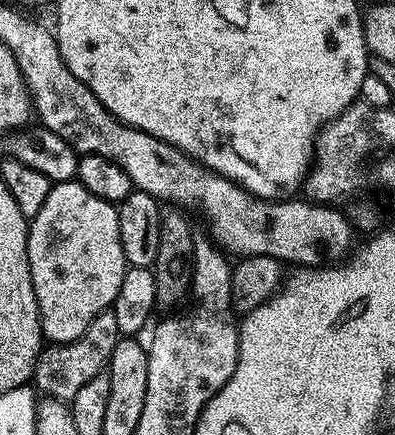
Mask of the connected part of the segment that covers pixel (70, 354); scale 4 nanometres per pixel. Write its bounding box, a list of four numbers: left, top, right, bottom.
[31,309,121,400]

